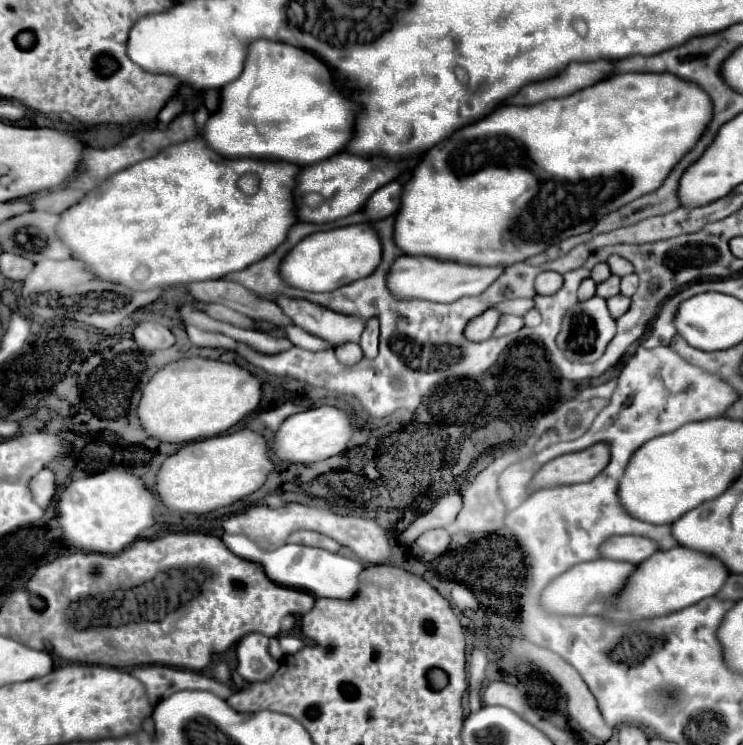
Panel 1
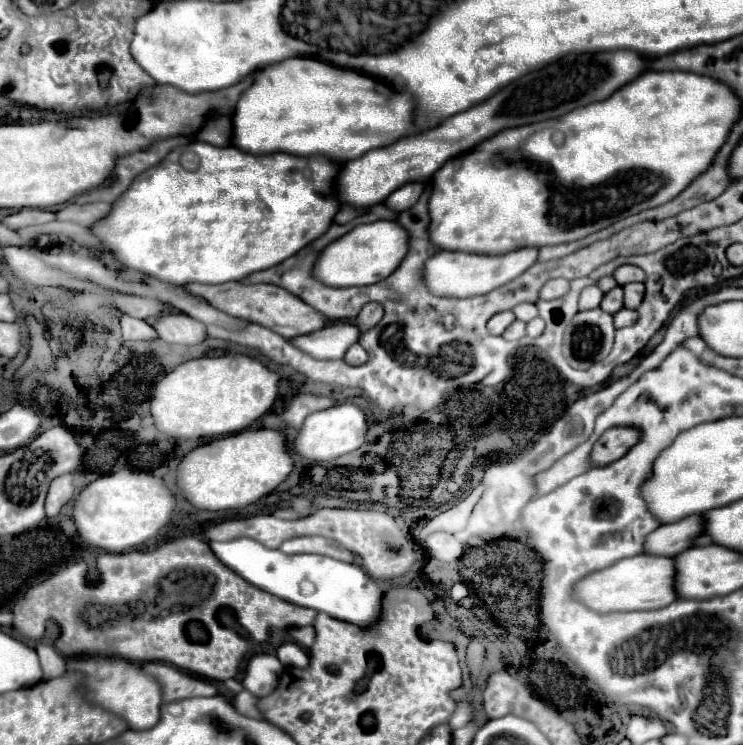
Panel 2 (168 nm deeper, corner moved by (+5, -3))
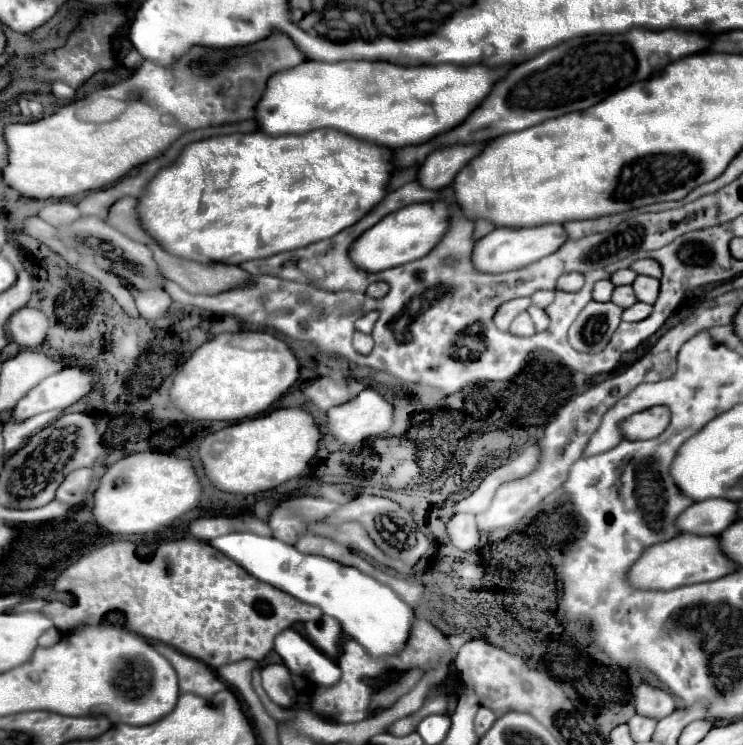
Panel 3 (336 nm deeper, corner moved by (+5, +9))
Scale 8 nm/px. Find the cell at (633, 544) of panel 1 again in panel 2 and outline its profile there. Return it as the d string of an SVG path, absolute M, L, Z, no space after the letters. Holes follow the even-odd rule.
M688 516L676 524L662 524L644 540L644 554L676 556L692 546L692 540L702 534L700 516Z

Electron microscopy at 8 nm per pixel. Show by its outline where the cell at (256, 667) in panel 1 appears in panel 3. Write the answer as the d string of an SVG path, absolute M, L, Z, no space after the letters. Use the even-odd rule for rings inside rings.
M270 664L262 668L262 688L270 696L270 700L280 708L290 708L296 700L296 692L290 680L290 670L284 664Z

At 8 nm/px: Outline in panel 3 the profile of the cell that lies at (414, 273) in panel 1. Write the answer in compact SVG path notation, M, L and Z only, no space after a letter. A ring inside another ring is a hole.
M542 224L540 228L496 228L488 236L480 238L472 252L472 262L480 272L508 272L524 268L548 254L554 254L564 242L568 234L562 224Z

